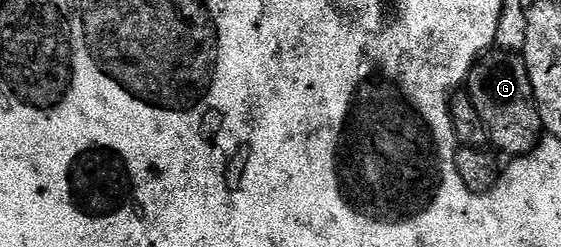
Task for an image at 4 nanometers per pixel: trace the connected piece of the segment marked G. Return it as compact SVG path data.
M491 49L475 62L464 86L470 89L469 105L480 112L495 147L498 145L506 154L530 154L539 149L544 131L532 80L521 53Z

